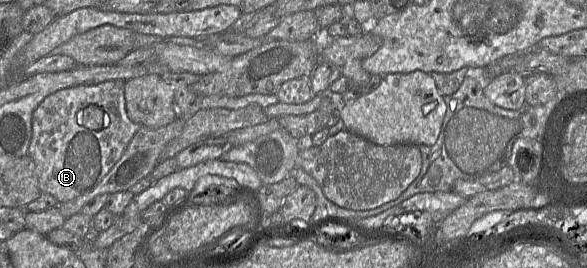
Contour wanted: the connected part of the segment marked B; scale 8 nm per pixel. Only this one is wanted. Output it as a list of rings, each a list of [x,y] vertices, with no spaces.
[[[120,79],[65,88],[46,97],[33,112],[32,138],[28,152],[36,167],[41,192],[53,195],[60,203],[90,192],[119,161],[141,127],[127,114],[125,81]]]

